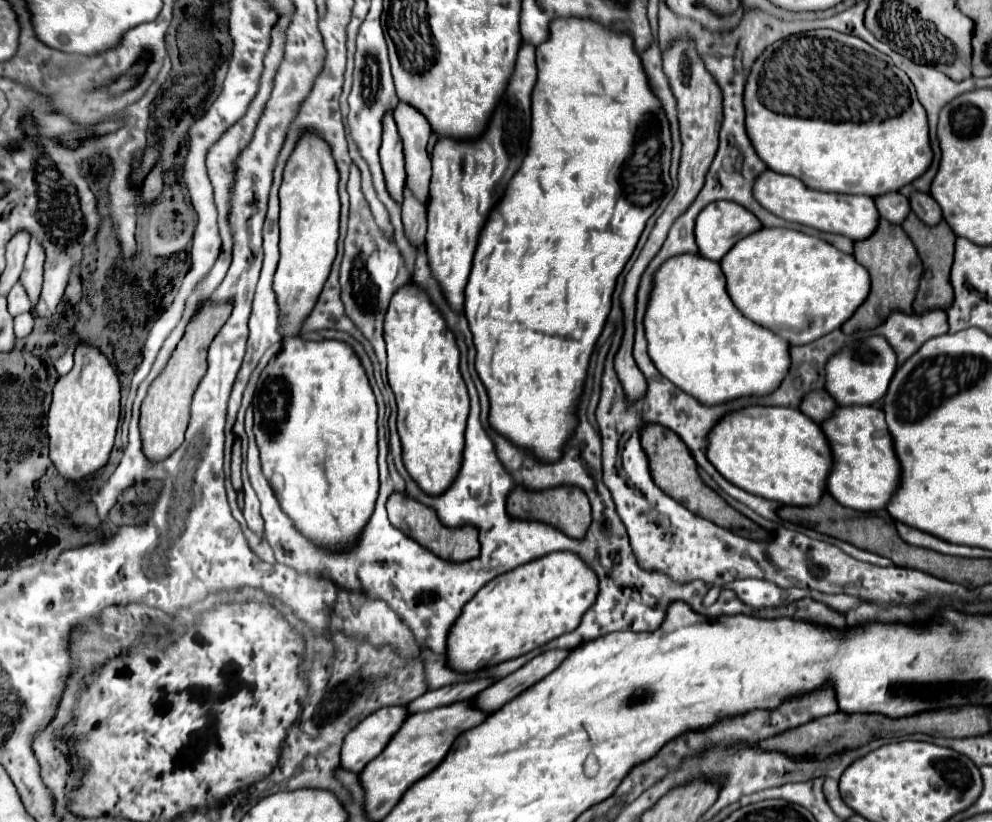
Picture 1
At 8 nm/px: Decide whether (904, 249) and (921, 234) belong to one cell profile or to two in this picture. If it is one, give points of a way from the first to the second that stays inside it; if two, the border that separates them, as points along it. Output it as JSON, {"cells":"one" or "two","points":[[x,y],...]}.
{"cells":"two","points":[[901,224],[902,229],[911,237],[912,243],[916,246],[918,255],[923,263],[921,281],[919,282],[916,298],[912,305],[913,312]]}

